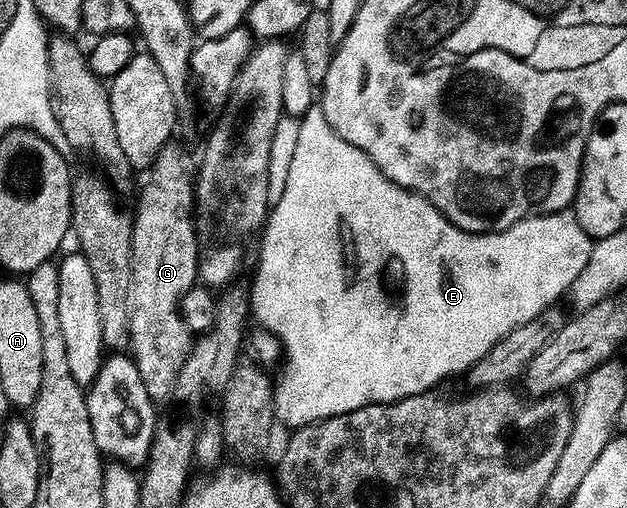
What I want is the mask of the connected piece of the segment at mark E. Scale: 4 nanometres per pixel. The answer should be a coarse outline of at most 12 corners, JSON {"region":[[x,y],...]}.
{"region":[[299,117],[250,312],[295,430],[467,373],[590,262]]}

